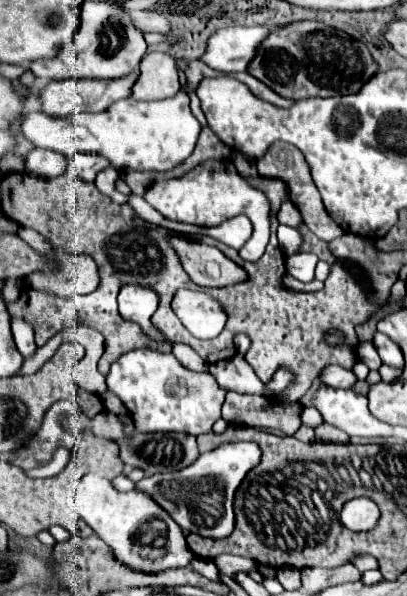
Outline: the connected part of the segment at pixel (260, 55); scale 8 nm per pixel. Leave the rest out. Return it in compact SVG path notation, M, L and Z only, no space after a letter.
M299 20L271 32L257 48L249 74L265 82L273 92L283 98L329 98L341 94L357 94L361 86L377 72L367 46L339 30L321 22Z

